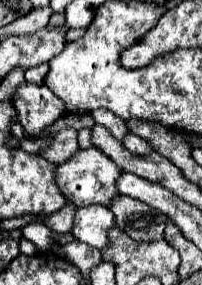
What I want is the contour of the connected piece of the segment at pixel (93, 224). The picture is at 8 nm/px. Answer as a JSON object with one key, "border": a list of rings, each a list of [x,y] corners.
{"border":[[[86,206],[84,210],[76,212],[76,220],[70,234],[80,242],[86,242],[92,248],[100,250],[108,246],[106,230],[112,226],[114,226],[114,218],[106,206]]]}

